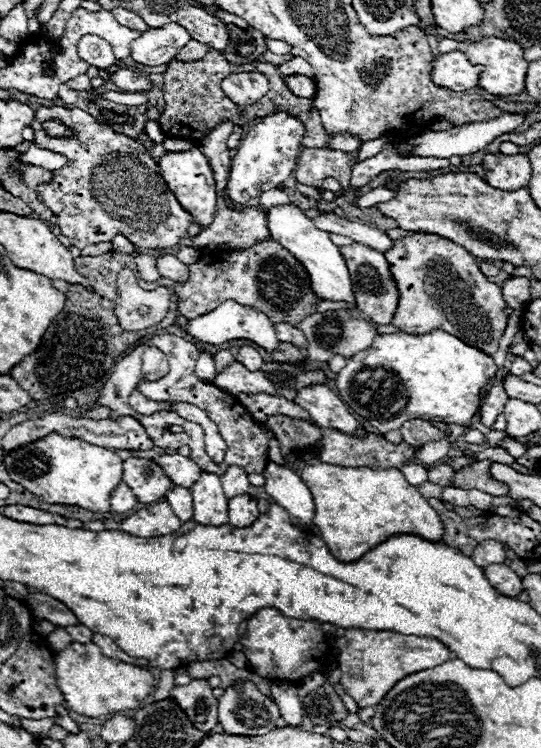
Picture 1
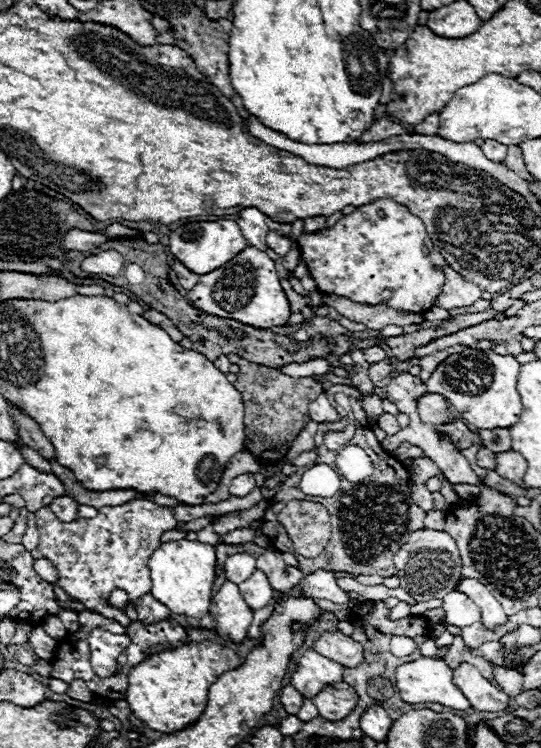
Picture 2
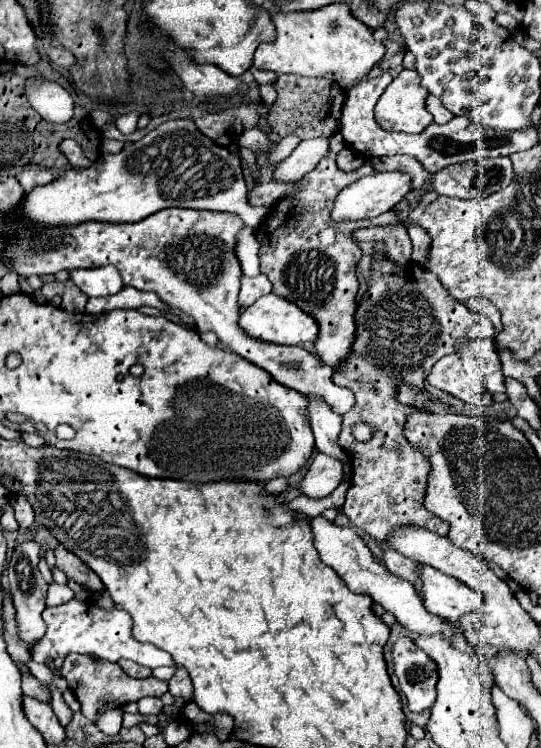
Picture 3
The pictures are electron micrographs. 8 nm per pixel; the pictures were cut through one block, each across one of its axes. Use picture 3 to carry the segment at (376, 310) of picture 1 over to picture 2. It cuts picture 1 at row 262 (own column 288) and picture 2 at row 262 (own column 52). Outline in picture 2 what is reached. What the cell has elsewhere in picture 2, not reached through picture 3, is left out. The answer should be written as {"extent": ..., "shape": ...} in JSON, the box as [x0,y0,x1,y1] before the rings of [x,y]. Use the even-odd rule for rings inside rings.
{"extent":[188,246,290,330],"shape":[[[252,246],[244,248],[244,252],[236,254],[228,264],[216,268],[216,272],[200,276],[200,282],[188,292],[188,296],[192,304],[204,312],[220,318],[232,318],[262,330],[284,326],[290,318],[290,306],[280,286],[274,262],[266,256],[266,252],[260,252]]]}

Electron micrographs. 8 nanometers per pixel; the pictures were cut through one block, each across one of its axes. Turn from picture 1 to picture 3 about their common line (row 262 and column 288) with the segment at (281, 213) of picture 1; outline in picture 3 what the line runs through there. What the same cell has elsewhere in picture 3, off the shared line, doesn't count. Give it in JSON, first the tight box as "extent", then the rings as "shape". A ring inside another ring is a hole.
{"extent":[238,294,318,346],"shape":[[[268,294],[258,298],[250,308],[246,308],[238,318],[240,328],[254,340],[270,342],[270,344],[282,344],[282,346],[296,346],[302,342],[312,342],[318,336],[318,324],[304,314],[298,306],[288,302],[286,298],[280,298],[276,294]]]}

